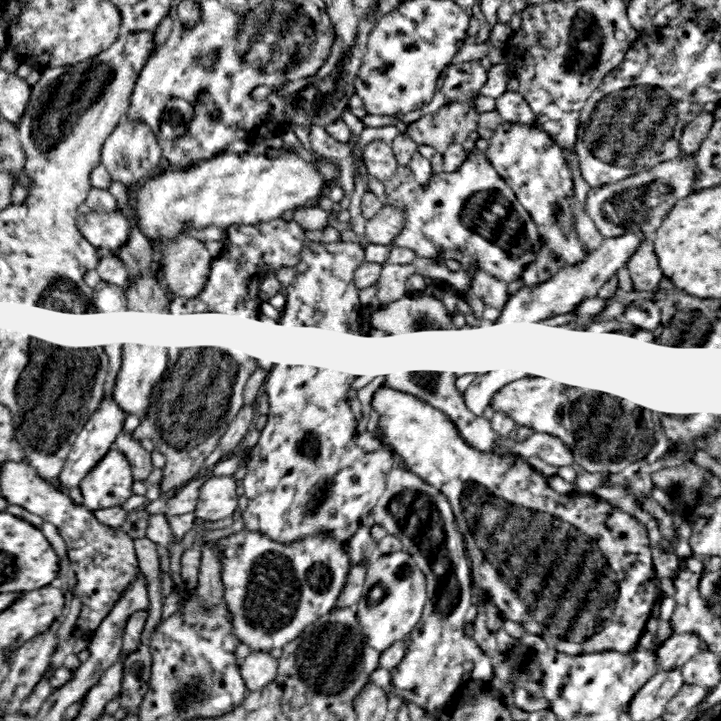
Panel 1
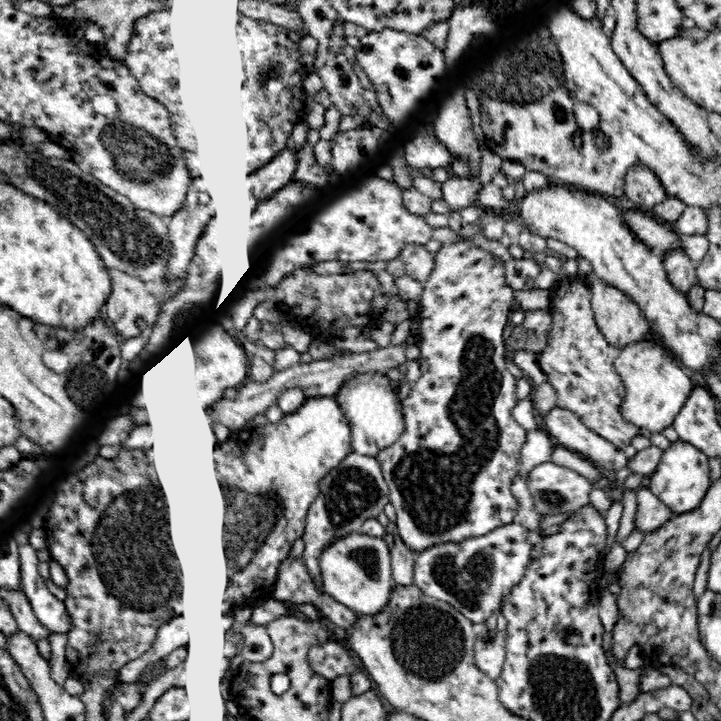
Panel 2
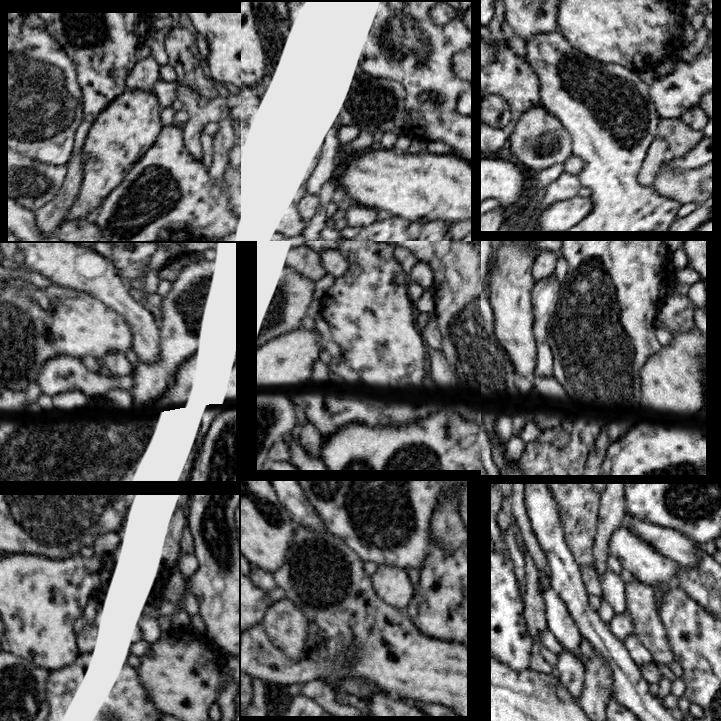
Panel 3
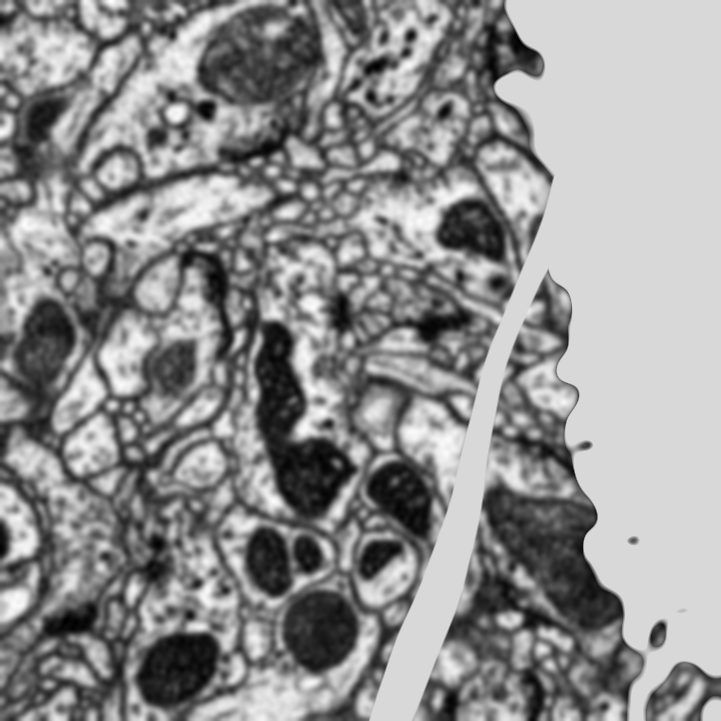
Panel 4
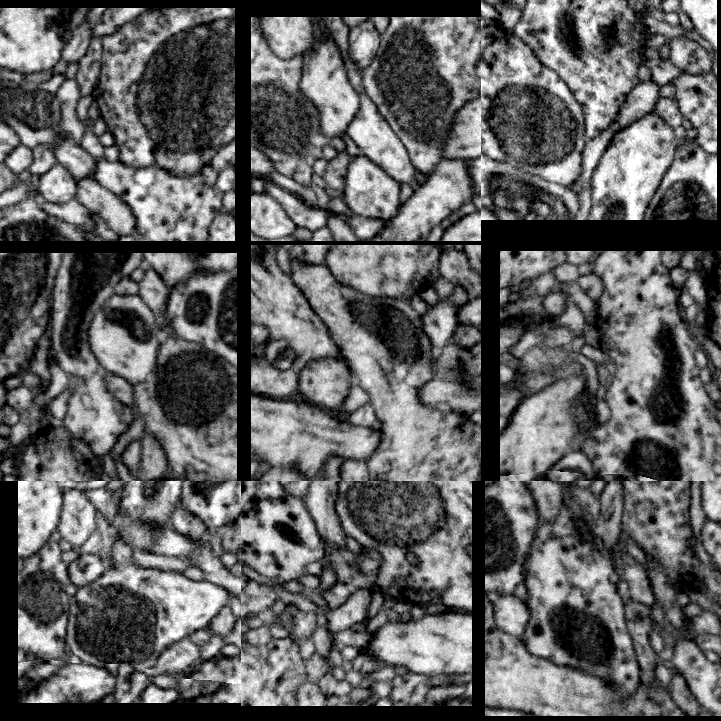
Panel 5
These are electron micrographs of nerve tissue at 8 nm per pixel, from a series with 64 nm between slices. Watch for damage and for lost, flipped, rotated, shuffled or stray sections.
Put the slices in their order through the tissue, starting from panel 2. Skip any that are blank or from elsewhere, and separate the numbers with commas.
2, 4, 5, 1, 3

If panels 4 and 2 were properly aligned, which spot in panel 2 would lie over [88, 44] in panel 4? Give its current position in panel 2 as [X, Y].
[668, 50]

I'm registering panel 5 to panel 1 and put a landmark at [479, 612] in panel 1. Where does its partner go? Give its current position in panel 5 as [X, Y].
[41, 364]

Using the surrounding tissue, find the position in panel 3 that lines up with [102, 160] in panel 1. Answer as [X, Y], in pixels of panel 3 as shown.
[568, 150]

